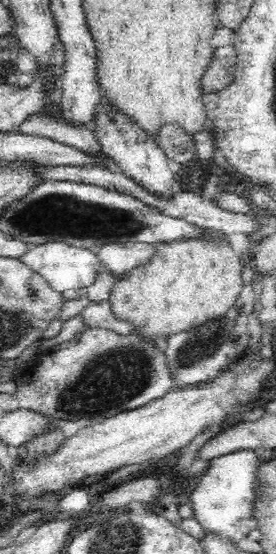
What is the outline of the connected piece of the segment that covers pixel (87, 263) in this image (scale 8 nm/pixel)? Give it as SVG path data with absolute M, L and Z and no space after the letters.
M48 239L45 242L26 243L18 259L31 270L41 273L53 289L60 293L65 290L78 290L93 283L97 274L105 270L98 256L91 249L63 242L61 239Z

